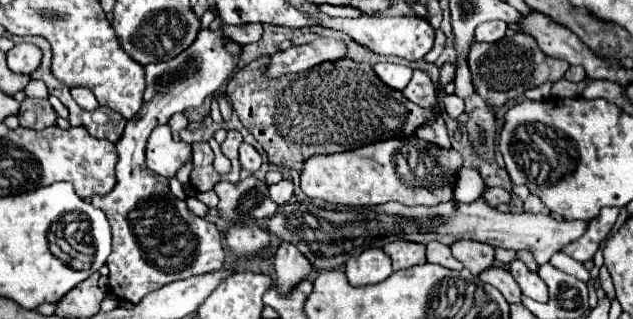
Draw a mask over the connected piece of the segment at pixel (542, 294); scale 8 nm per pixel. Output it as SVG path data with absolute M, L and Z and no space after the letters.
M512 260L508 264L508 270L514 274L522 294L536 302L548 302L548 286L544 286L544 280L538 276L538 272L528 270L522 260Z

